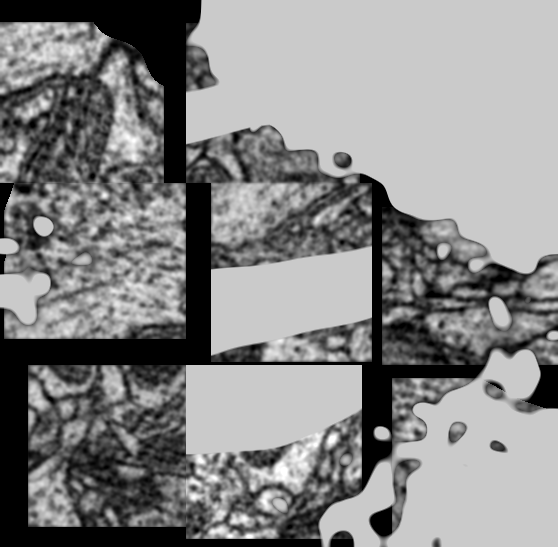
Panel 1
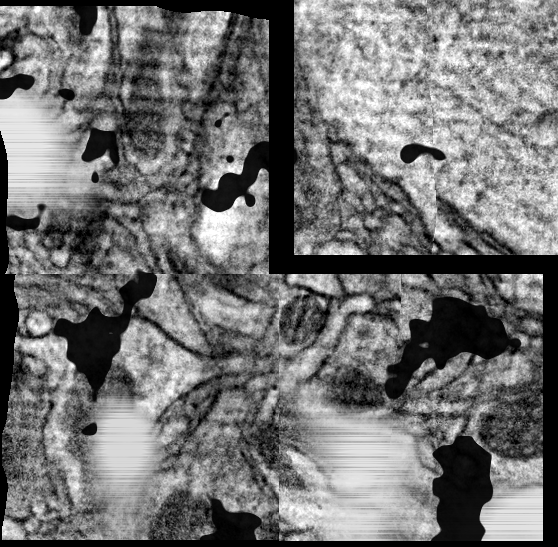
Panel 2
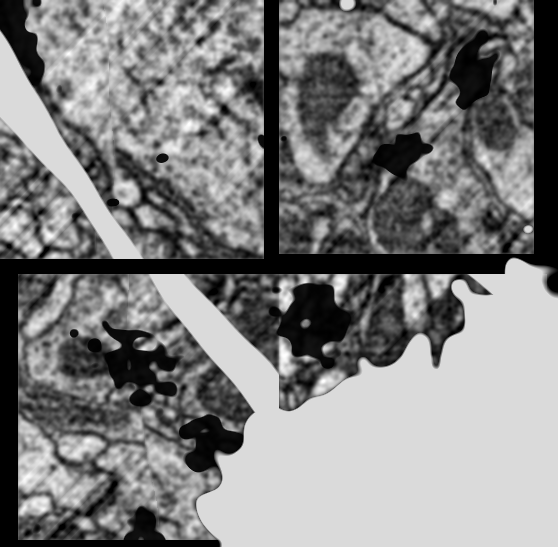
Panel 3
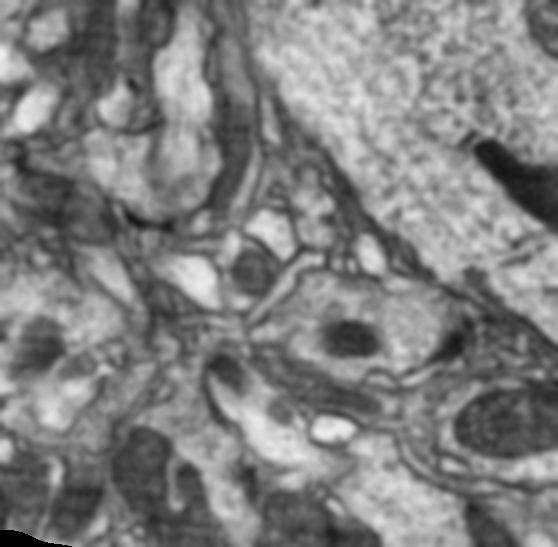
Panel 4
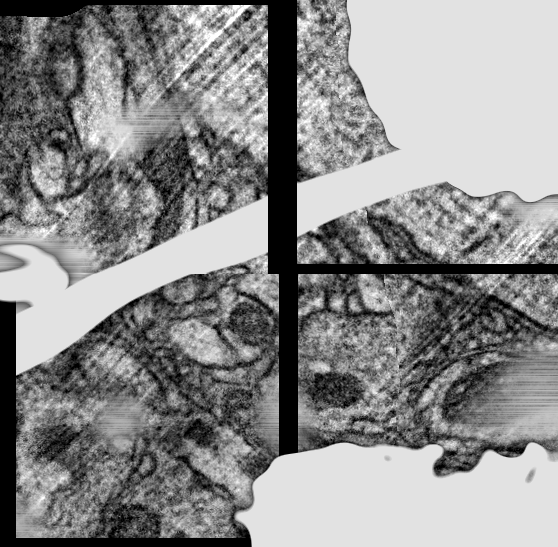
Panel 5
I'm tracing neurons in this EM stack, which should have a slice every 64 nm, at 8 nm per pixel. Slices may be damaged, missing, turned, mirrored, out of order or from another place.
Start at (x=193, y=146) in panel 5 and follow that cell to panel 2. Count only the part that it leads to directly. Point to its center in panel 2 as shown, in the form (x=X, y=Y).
(x=351, y=179)

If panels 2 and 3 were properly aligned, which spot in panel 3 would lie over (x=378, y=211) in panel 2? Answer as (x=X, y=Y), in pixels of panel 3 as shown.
(x=44, y=179)

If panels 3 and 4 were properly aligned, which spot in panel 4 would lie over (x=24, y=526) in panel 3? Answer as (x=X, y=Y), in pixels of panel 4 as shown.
(x=274, y=503)

